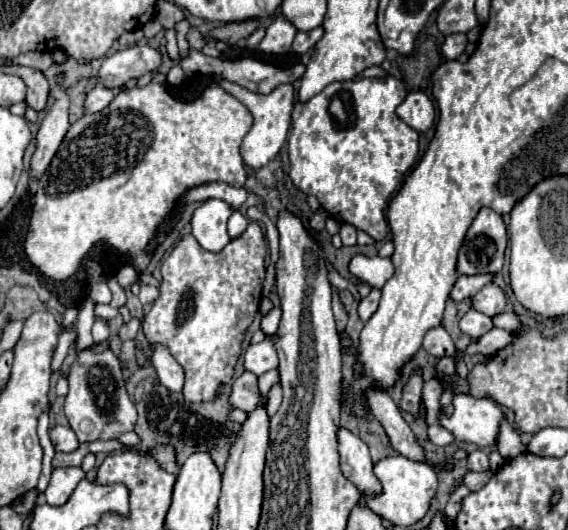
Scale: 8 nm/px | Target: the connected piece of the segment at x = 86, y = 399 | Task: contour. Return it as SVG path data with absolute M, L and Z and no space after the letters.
M110 346L102 352L94 352L92 348L78 352L68 370L68 384L70 392L66 396L64 412L80 444L94 440L114 440L122 432L134 430L136 406L128 398L126 384L122 380L122 364Z

